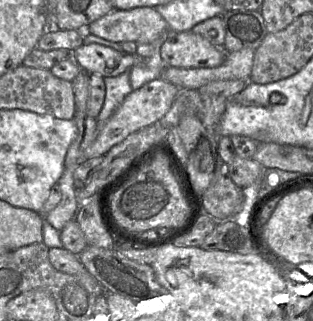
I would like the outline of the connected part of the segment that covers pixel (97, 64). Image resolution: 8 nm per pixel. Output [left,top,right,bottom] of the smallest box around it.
[71,44,142,77]

